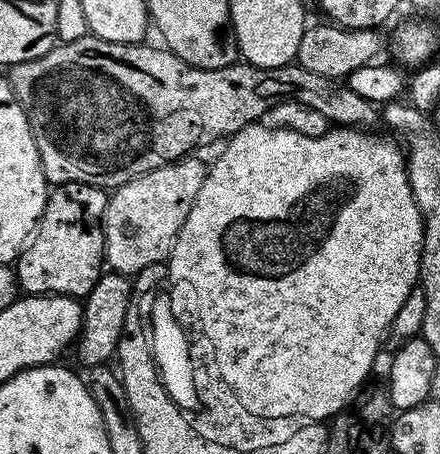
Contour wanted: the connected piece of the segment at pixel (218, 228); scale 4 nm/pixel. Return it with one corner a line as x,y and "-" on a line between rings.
256,122
235,133
222,145
223,153
215,161
210,161
205,182
201,182
201,190
197,190
197,198
193,198
193,210
189,210
189,218
185,218
185,226
181,226
171,251
170,279
188,284
195,291
199,299
199,325
213,346
213,363
219,375
231,387
233,394
242,397
247,408
265,416
303,412
334,418
344,411
352,403
351,395
355,388
361,387
363,379
371,376
373,356
388,335
393,314
401,310
405,298
409,298
421,280
423,219
409,186
404,149
400,145
398,148
390,135
378,136
375,130
342,126
330,130
332,132
324,136
306,136
291,128
270,128
267,122

